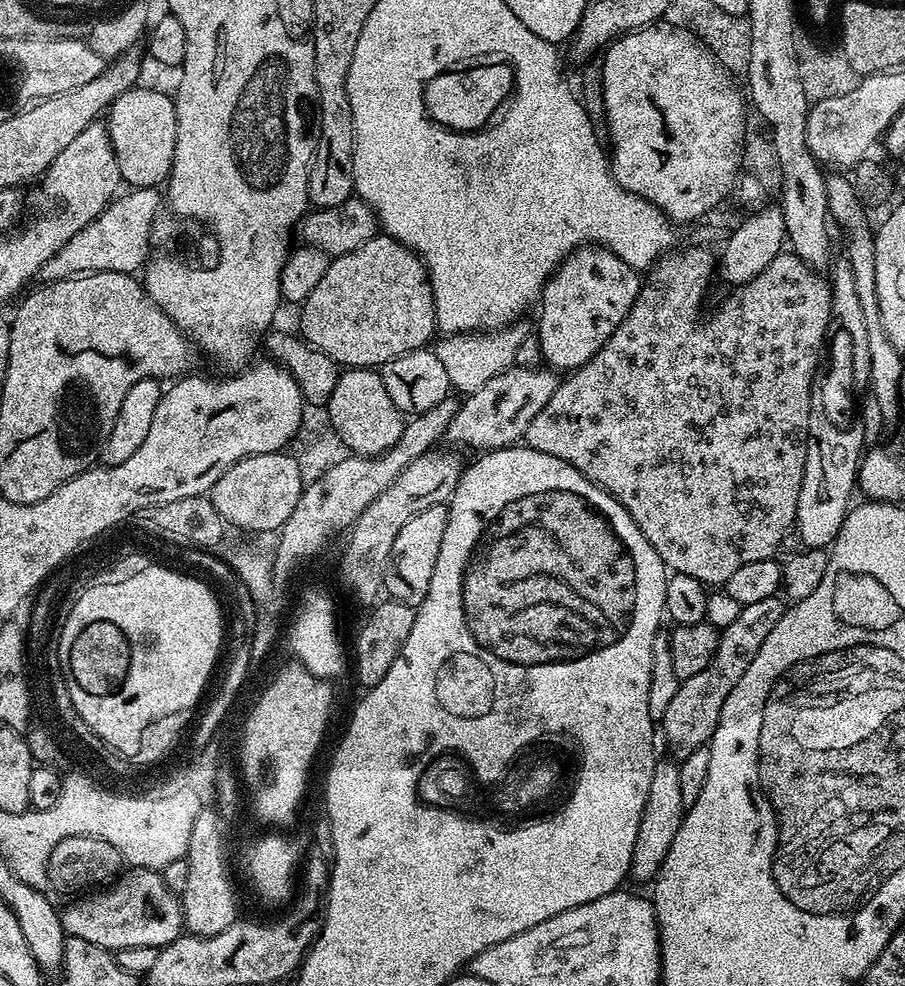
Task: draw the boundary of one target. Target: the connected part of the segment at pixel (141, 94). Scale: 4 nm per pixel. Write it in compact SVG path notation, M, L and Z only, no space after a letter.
M137 86L126 90L106 110L108 140L118 158L121 181L129 189L159 189L165 183L174 162L174 142L178 134L176 102L156 88Z

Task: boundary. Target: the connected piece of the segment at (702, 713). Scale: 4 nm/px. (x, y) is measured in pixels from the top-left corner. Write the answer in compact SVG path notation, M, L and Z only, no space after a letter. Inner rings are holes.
M779 595L762 598L762 602L750 602L741 607L738 619L730 622L720 632L718 650L706 666L706 670L698 670L694 678L680 681L678 694L670 702L666 714L662 717L664 724L664 740L677 761L685 760L694 750L705 747L711 741L714 730L718 726L718 718L722 714L722 702L730 698L730 690L738 686L742 674L746 674L750 662L754 662L754 654L762 650L762 642L766 642L766 634L778 626L786 611L786 604L780 601Z

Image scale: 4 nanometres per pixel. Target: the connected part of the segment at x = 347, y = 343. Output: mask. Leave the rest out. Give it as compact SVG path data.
M377 234L358 250L329 259L323 278L314 286L310 298L306 298L300 312L299 335L309 348L322 350L338 366L345 369L383 366L407 352L425 347L432 335L437 335L434 314L432 283L428 281L428 269L420 257L392 236Z

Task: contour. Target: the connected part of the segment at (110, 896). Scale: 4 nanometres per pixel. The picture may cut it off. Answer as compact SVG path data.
M129 867L111 886L73 900L76 901L60 912L64 931L74 938L94 942L94 946L109 950L150 946L159 950L182 935L184 911L180 909L179 895L169 890L163 875L154 868Z

